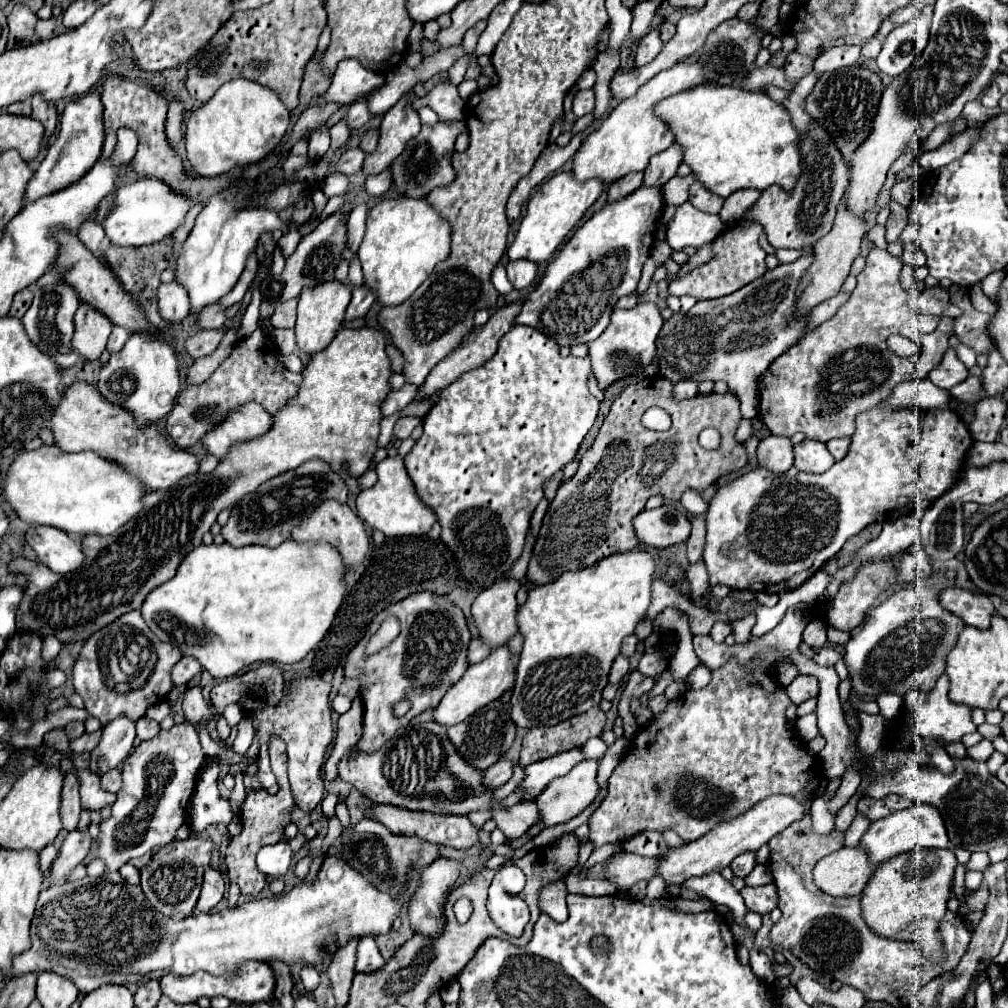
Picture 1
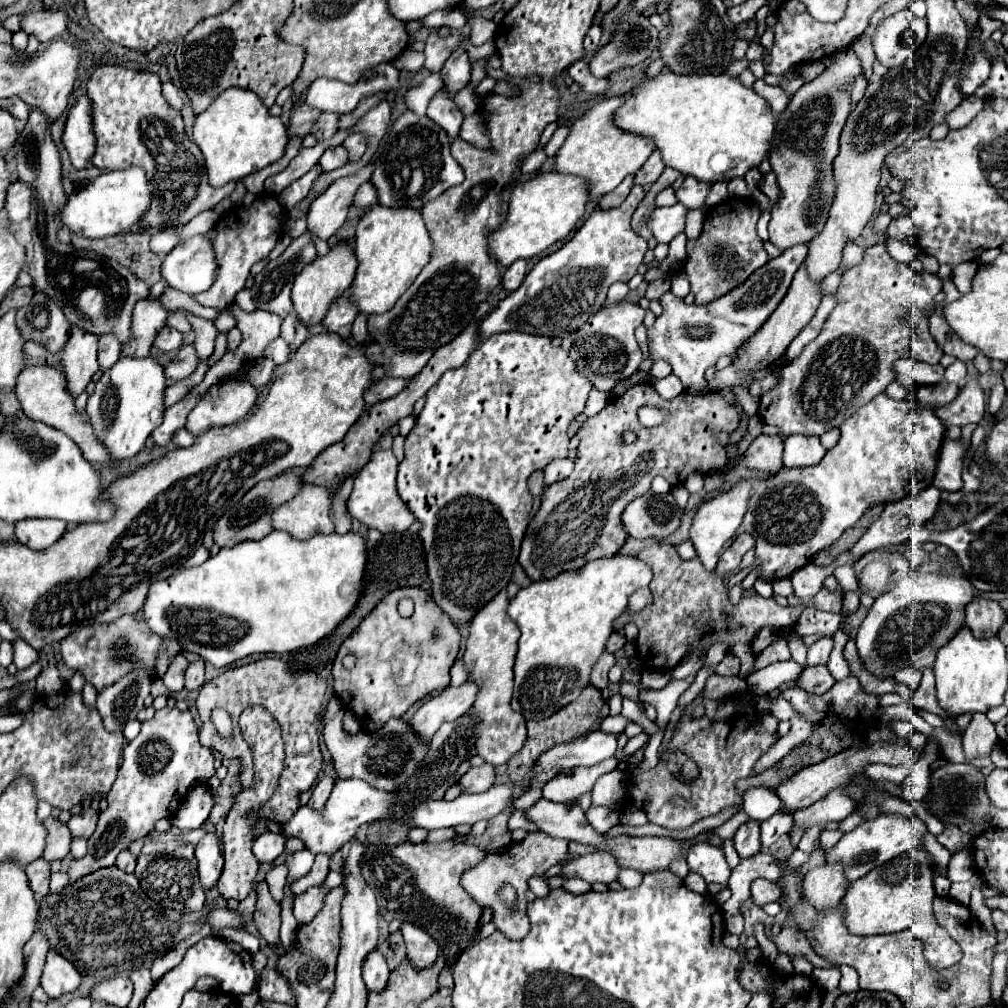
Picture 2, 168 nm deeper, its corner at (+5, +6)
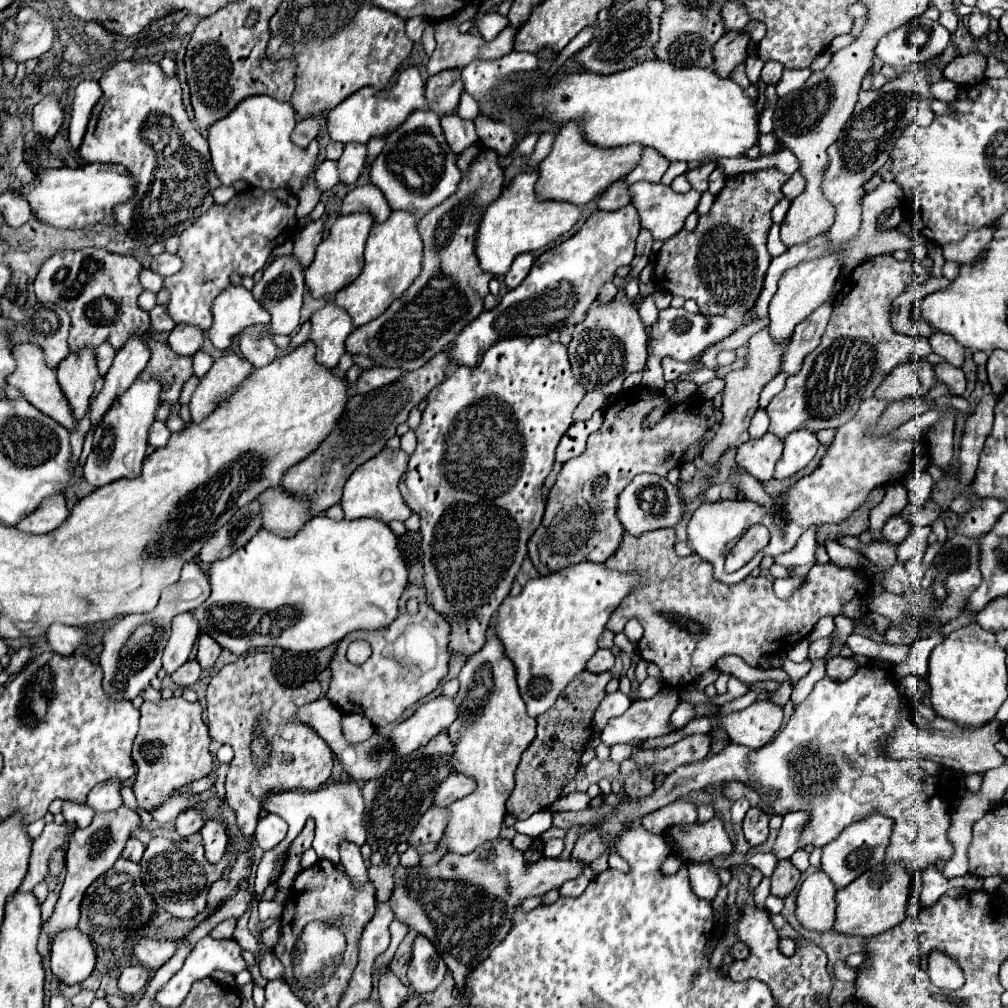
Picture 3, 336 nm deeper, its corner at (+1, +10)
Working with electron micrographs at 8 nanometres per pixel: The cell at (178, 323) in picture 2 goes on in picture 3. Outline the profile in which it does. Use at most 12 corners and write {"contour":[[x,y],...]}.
{"contour":[[165,306],[149,312],[153,332],[171,332],[177,326]]}

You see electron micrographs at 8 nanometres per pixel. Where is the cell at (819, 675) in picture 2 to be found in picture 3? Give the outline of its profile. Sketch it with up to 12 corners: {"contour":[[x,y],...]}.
{"contour":[[853,658],[827,660],[827,676],[835,682],[851,678],[857,664]]}

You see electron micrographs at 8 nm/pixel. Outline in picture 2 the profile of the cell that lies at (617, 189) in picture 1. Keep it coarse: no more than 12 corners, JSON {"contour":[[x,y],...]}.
{"contour":[[627,176],[613,192],[599,200],[601,210],[621,206],[633,188]]}

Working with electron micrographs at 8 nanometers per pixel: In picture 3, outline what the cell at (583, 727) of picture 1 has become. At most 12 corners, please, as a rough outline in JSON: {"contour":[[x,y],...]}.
{"contour":[[611,672],[577,676],[515,770],[507,812],[549,808],[593,734]]}

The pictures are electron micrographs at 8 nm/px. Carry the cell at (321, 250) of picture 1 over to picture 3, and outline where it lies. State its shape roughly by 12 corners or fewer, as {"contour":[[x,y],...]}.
{"contour":[[293,254],[265,268],[253,296],[273,334],[299,326],[303,268]]}

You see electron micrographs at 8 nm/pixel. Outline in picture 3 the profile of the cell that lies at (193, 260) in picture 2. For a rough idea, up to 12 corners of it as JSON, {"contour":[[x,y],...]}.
{"contour":[[169,252],[155,256],[151,270],[173,276],[183,260]]}

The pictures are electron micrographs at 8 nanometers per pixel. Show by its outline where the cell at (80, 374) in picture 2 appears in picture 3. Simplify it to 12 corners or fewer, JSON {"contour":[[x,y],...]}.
{"contour":[[93,348],[69,352],[57,382],[81,420],[99,378]]}

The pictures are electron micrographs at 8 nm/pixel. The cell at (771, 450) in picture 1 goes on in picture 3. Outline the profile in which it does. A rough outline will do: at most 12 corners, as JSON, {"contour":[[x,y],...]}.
{"contour":[[767,432],[737,450],[737,464],[771,480],[783,440]]}

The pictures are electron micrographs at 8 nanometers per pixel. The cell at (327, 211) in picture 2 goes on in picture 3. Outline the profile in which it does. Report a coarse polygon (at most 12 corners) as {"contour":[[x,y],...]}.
{"contour":[[319,218],[295,238],[293,254],[303,268],[323,240],[325,220]]}

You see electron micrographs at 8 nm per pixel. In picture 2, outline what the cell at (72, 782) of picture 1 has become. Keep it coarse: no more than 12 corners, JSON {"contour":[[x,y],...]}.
{"contour":[[45,818],[43,858],[63,860],[71,844],[69,828],[57,818]]}

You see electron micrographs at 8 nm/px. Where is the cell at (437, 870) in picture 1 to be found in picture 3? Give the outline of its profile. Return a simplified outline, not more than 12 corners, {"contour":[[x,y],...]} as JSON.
{"contour":[[417,936],[407,966],[419,994],[441,984],[447,966],[425,936]]}

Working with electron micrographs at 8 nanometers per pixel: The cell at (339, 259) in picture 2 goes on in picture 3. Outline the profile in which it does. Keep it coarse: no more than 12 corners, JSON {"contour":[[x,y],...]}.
{"contour":[[369,214],[335,220],[305,270],[313,298],[331,298],[363,270]]}

